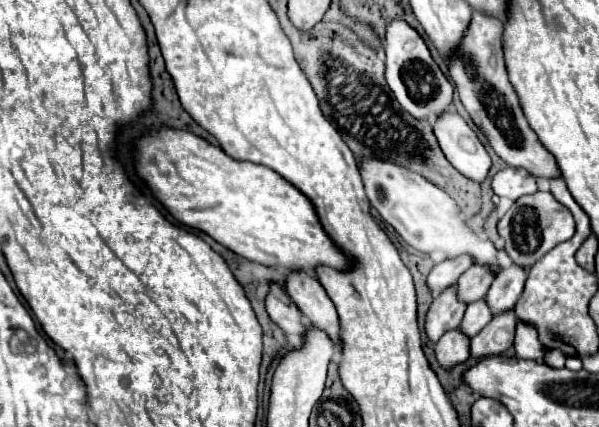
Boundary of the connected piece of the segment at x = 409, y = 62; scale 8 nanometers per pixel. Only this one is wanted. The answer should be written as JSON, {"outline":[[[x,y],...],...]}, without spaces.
{"outline":[[[392,21],[386,29],[386,81],[398,103],[416,119],[434,121],[452,105],[452,83],[432,59],[424,39],[406,21]]]}

